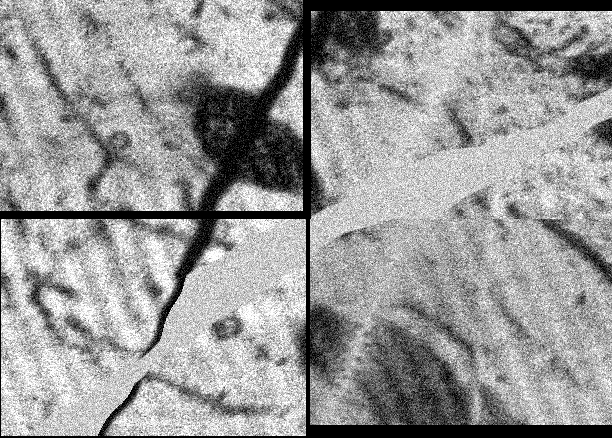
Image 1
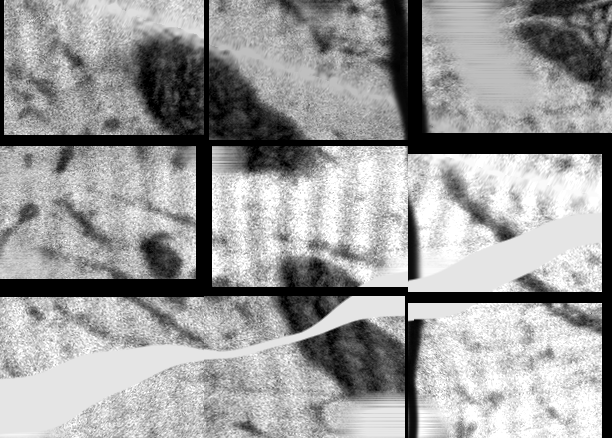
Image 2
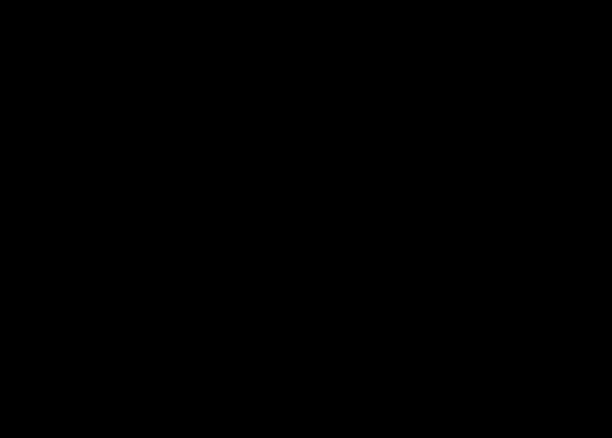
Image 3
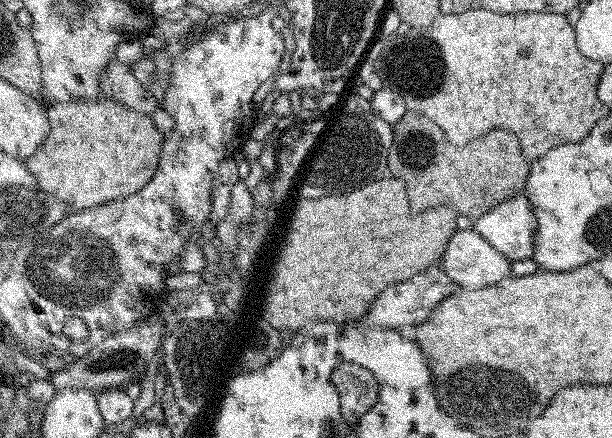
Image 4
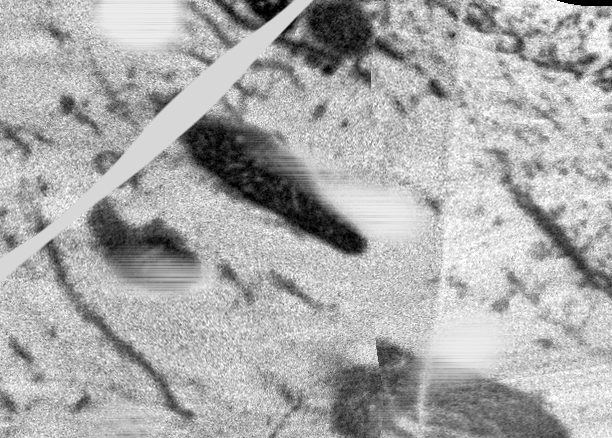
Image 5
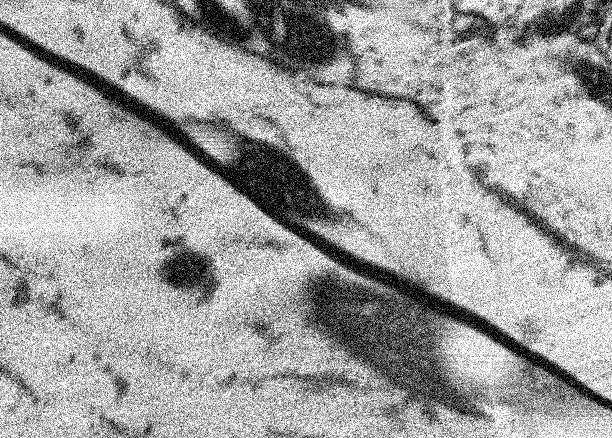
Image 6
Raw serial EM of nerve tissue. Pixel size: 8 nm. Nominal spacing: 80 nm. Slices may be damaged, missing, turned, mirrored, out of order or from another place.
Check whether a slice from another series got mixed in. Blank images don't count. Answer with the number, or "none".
4

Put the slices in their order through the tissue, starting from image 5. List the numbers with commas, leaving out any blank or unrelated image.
5, 6, 1, 2

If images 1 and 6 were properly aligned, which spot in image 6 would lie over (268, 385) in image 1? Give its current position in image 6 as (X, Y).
(253, 351)

